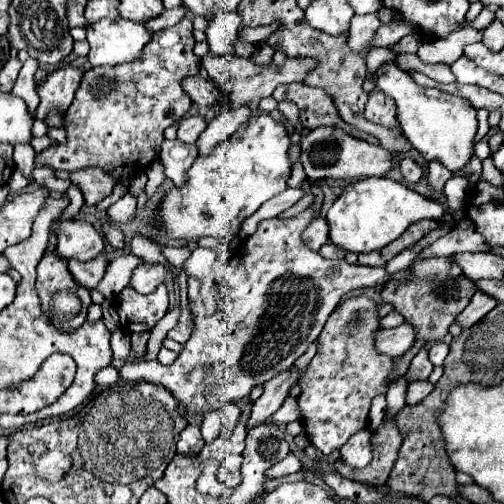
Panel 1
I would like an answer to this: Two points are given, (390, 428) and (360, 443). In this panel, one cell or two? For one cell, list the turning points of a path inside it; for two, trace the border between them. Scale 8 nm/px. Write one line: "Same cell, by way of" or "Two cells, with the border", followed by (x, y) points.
Two cells, with the border (339, 460), (341, 462), (344, 462), (346, 465), (352, 466), (356, 469), (364, 468), (372, 460), (373, 457), (371, 442), (373, 432)

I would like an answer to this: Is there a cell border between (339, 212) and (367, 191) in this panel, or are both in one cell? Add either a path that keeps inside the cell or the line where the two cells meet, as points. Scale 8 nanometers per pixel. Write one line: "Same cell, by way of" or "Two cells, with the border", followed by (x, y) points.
Same cell, by way of (357, 210)

